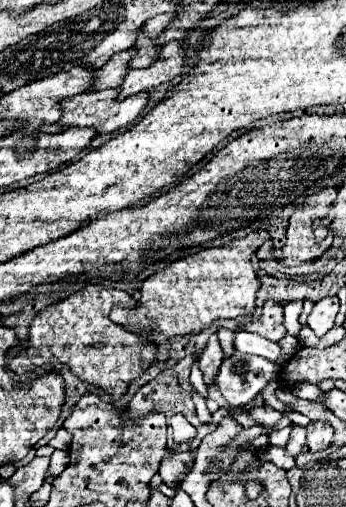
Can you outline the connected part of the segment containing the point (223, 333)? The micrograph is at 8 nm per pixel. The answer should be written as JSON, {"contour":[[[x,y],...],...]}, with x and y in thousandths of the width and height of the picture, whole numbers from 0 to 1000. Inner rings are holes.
{"contour":[[[639,643],[639,647],[627,651],[627,663],[633,663],[633,675],[639,675],[645,694],[650,694],[650,698],[668,698],[668,694],[673,694],[673,655]]]}

